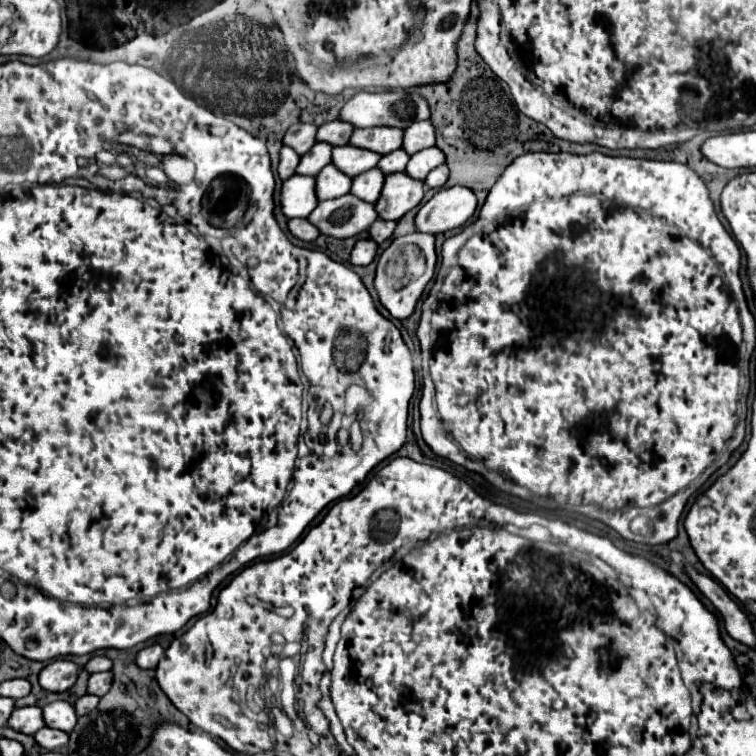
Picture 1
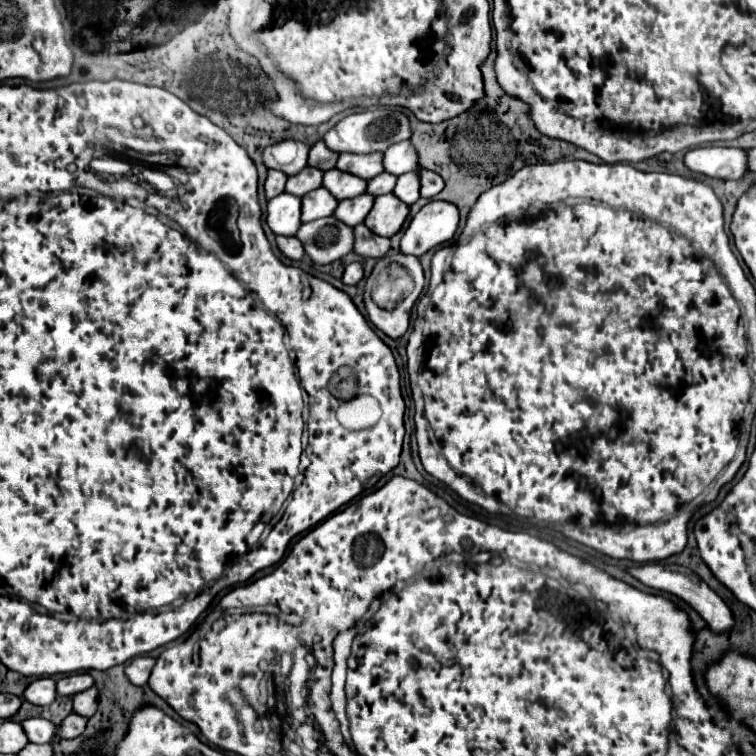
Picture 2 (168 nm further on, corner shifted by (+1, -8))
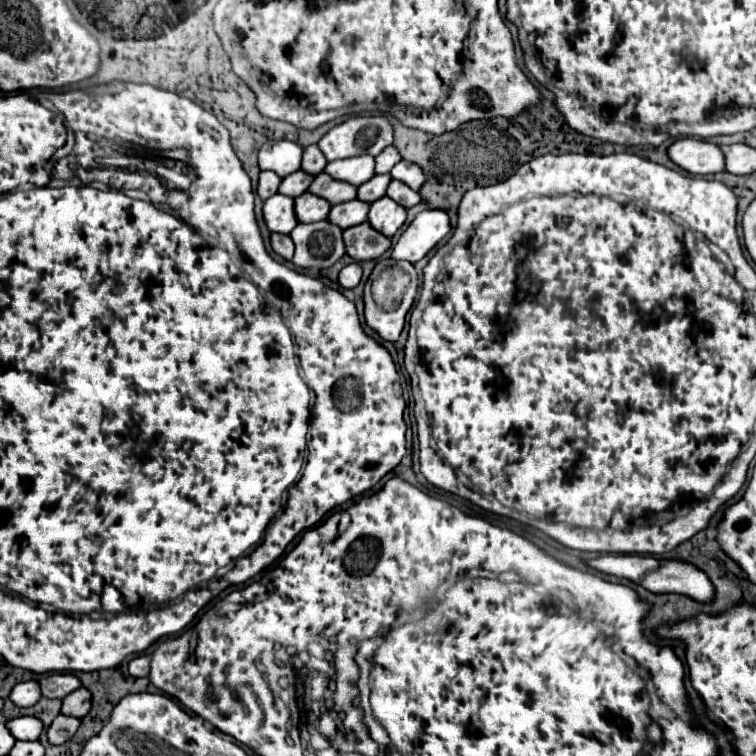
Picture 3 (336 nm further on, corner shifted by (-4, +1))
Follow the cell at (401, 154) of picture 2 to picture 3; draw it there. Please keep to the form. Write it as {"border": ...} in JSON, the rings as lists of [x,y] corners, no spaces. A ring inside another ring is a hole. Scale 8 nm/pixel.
{"border":[[[387,146],[377,158],[375,158],[375,172],[377,174],[389,174],[389,170],[401,160],[395,146]]]}

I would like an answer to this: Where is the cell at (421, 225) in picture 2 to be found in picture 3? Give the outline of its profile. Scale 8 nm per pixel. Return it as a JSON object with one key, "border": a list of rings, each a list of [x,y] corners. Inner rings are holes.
{"border":[[[423,210],[405,228],[397,244],[393,246],[393,260],[419,262],[433,246],[437,246],[449,234],[449,216],[443,210]]]}

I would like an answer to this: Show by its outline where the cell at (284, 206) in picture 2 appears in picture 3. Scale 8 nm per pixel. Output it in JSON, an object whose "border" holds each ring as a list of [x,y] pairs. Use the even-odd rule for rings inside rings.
{"border":[[[275,194],[269,200],[265,200],[263,220],[271,232],[289,234],[297,226],[297,218],[293,214],[293,198]]]}

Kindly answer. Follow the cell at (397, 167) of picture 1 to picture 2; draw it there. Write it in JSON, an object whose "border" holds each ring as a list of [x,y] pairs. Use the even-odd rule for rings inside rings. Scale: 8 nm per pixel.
{"border":[[[386,171],[384,173],[380,173],[380,175],[376,175],[374,179],[370,179],[368,181],[368,193],[372,193],[372,195],[384,195],[384,193],[390,193],[392,191],[392,187],[396,185],[396,175],[388,175]]]}

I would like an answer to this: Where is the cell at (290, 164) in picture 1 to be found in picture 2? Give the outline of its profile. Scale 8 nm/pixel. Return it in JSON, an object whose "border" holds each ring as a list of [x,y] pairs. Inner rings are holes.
{"border":[[[268,171],[268,179],[266,179],[266,197],[272,199],[280,193],[284,193],[286,187],[286,175],[282,171]]]}

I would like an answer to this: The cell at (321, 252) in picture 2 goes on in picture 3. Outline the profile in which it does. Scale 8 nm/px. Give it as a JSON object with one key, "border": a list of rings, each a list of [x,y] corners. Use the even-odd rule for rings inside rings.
{"border":[[[327,220],[297,224],[289,236],[295,244],[293,264],[305,270],[331,268],[345,254],[341,228],[331,226]]]}

